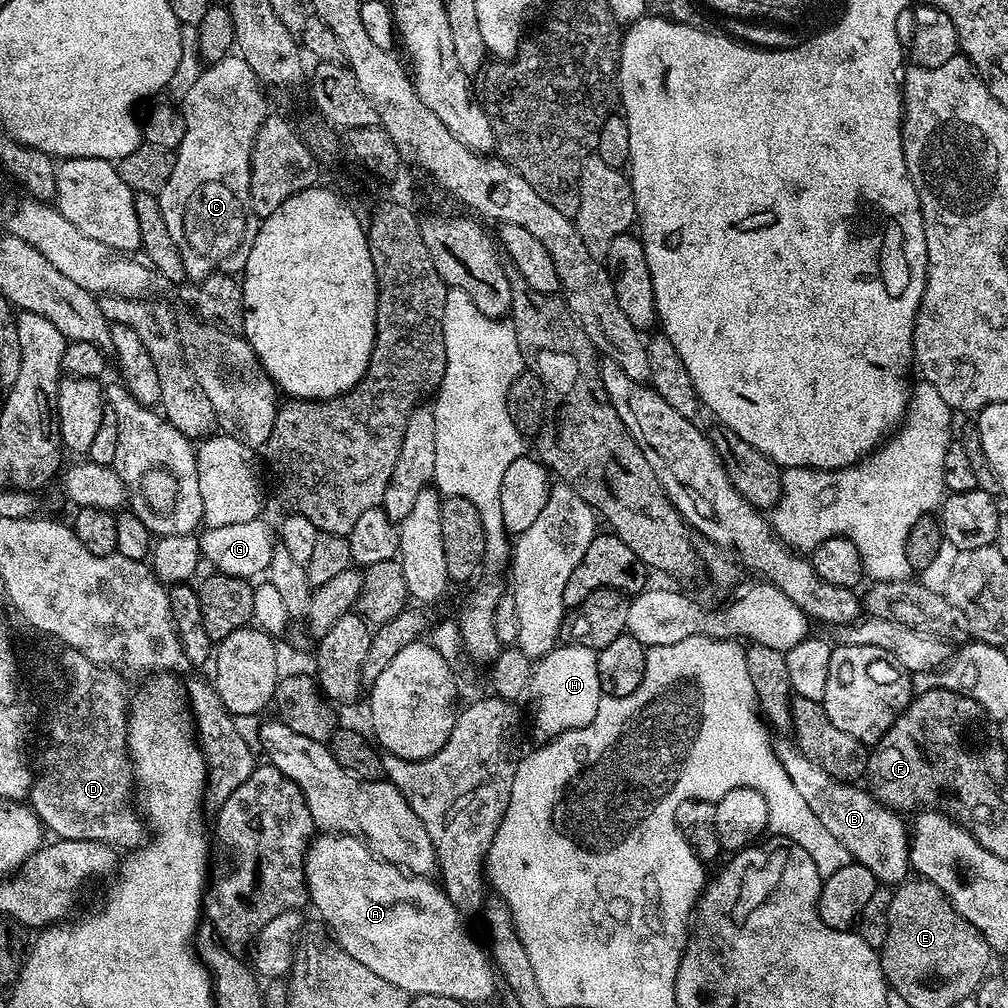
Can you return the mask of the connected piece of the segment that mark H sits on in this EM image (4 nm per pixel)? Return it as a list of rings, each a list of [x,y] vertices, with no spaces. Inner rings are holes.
[[[560,644],[535,661],[527,695],[532,696],[532,720],[544,738],[555,738],[572,728],[585,728],[598,714],[602,693],[598,682],[597,649]]]

